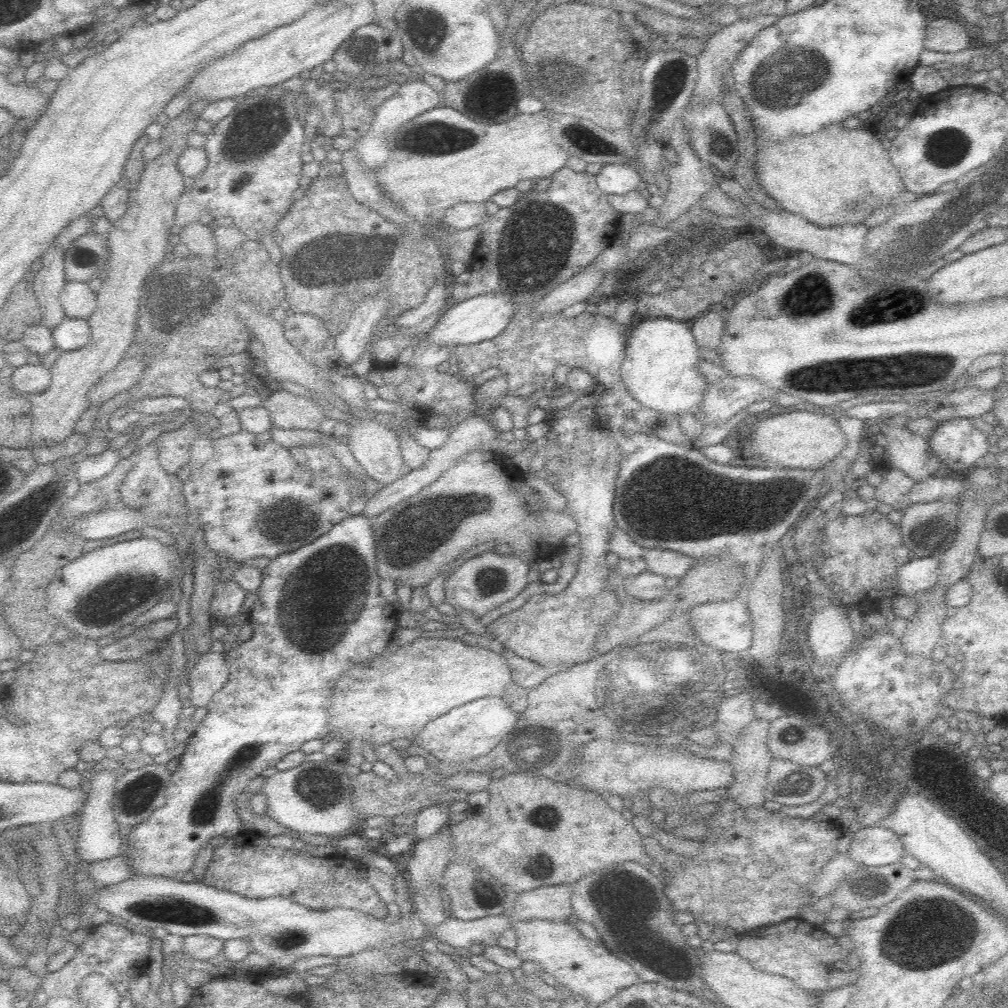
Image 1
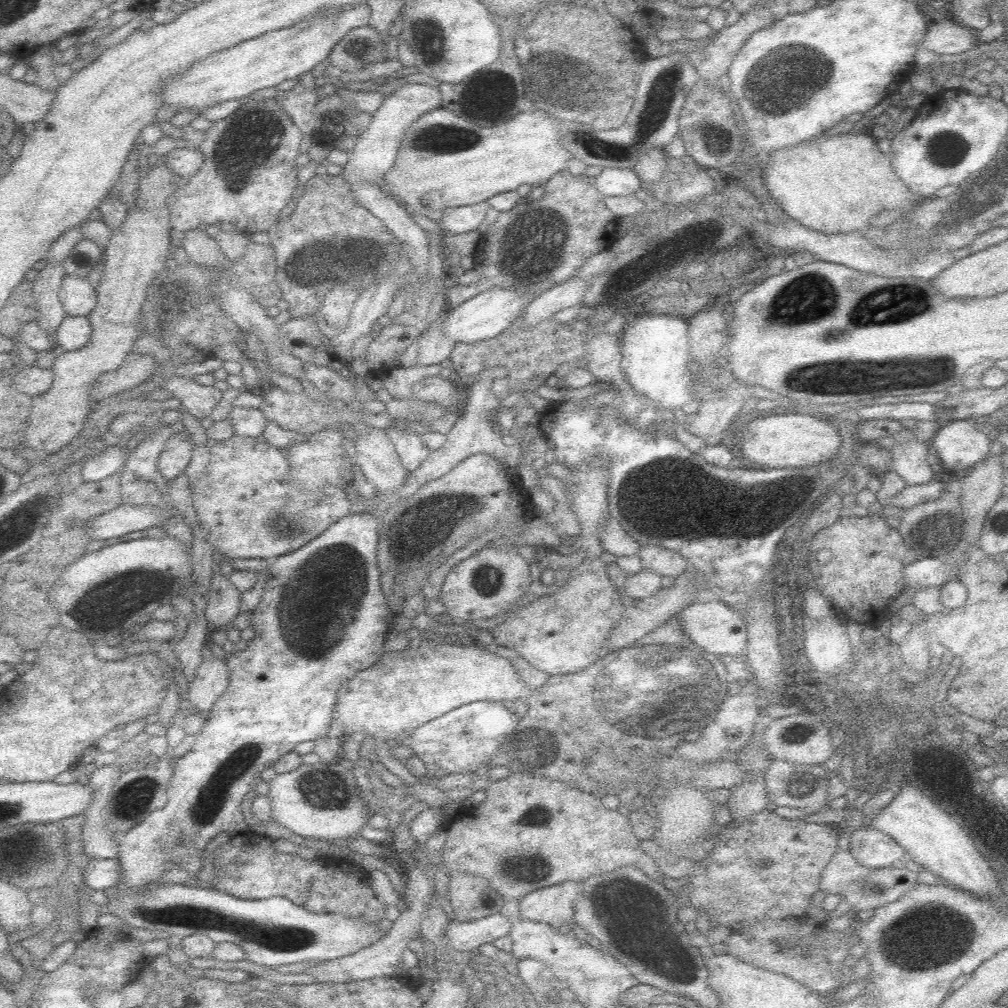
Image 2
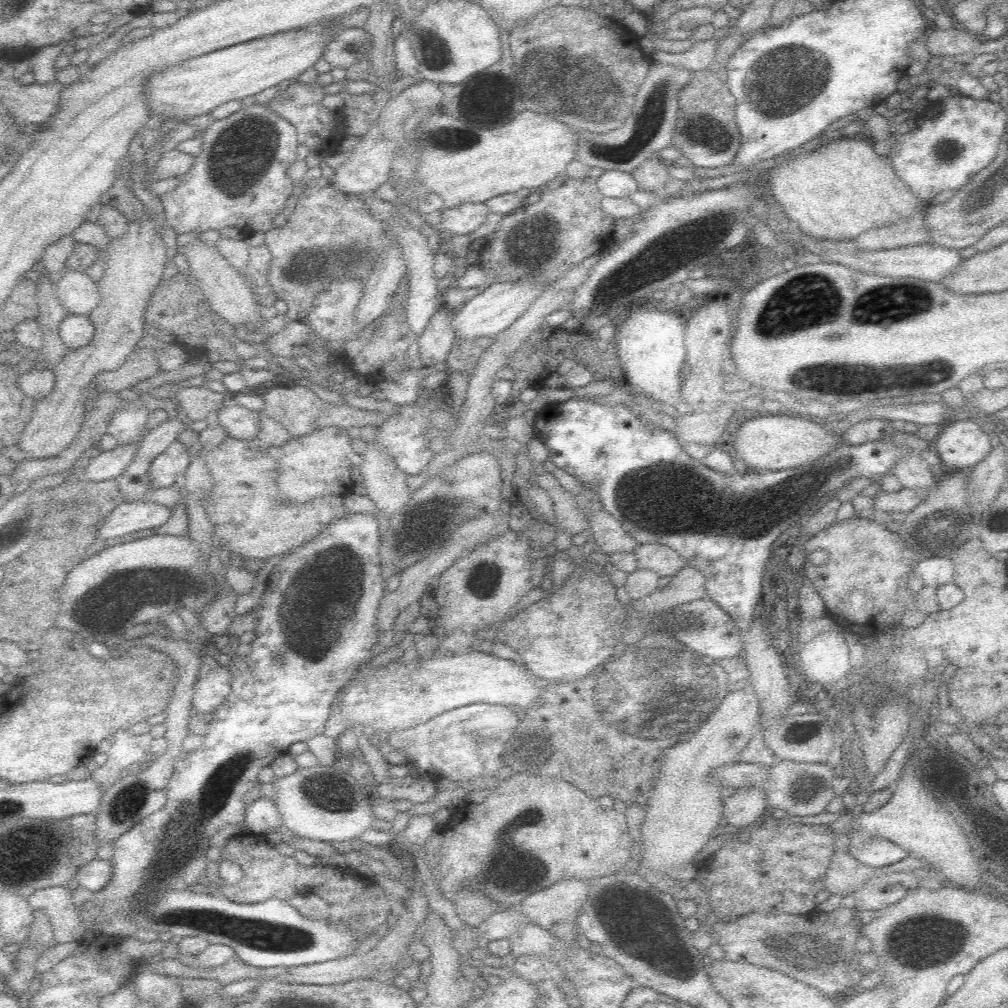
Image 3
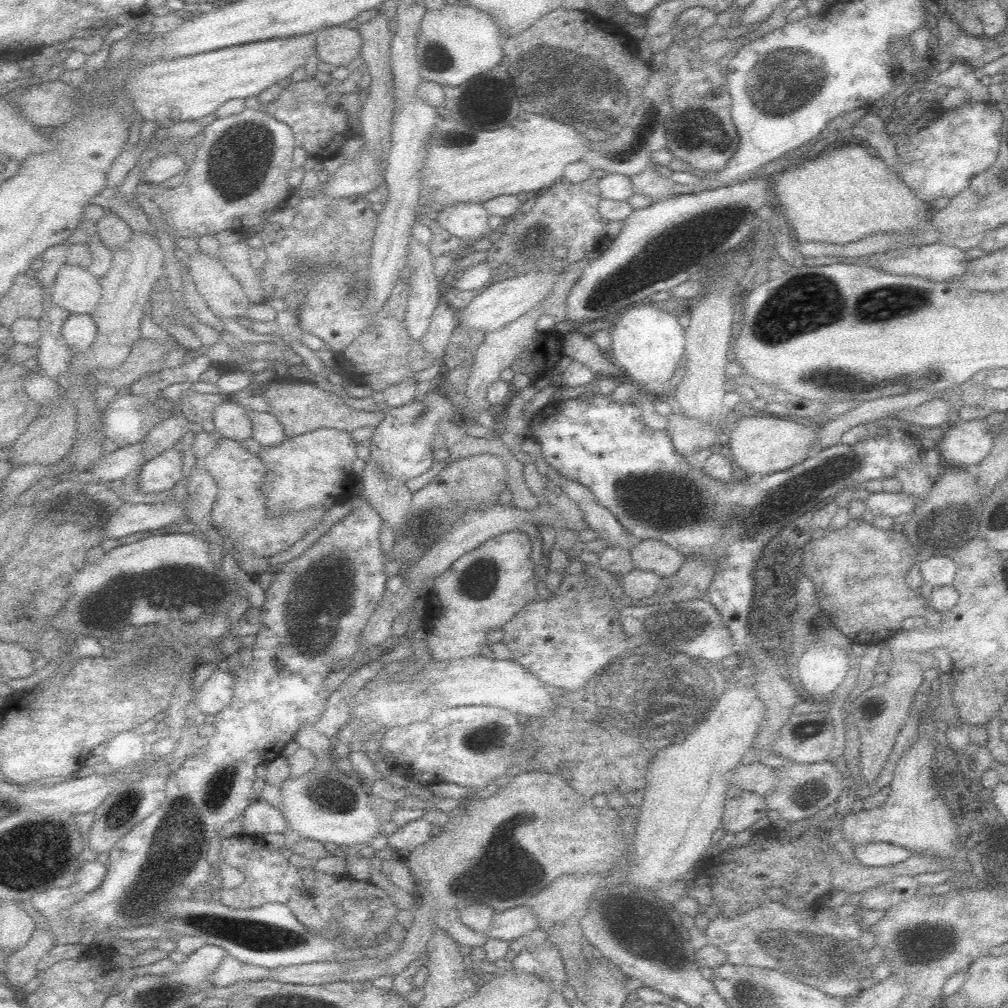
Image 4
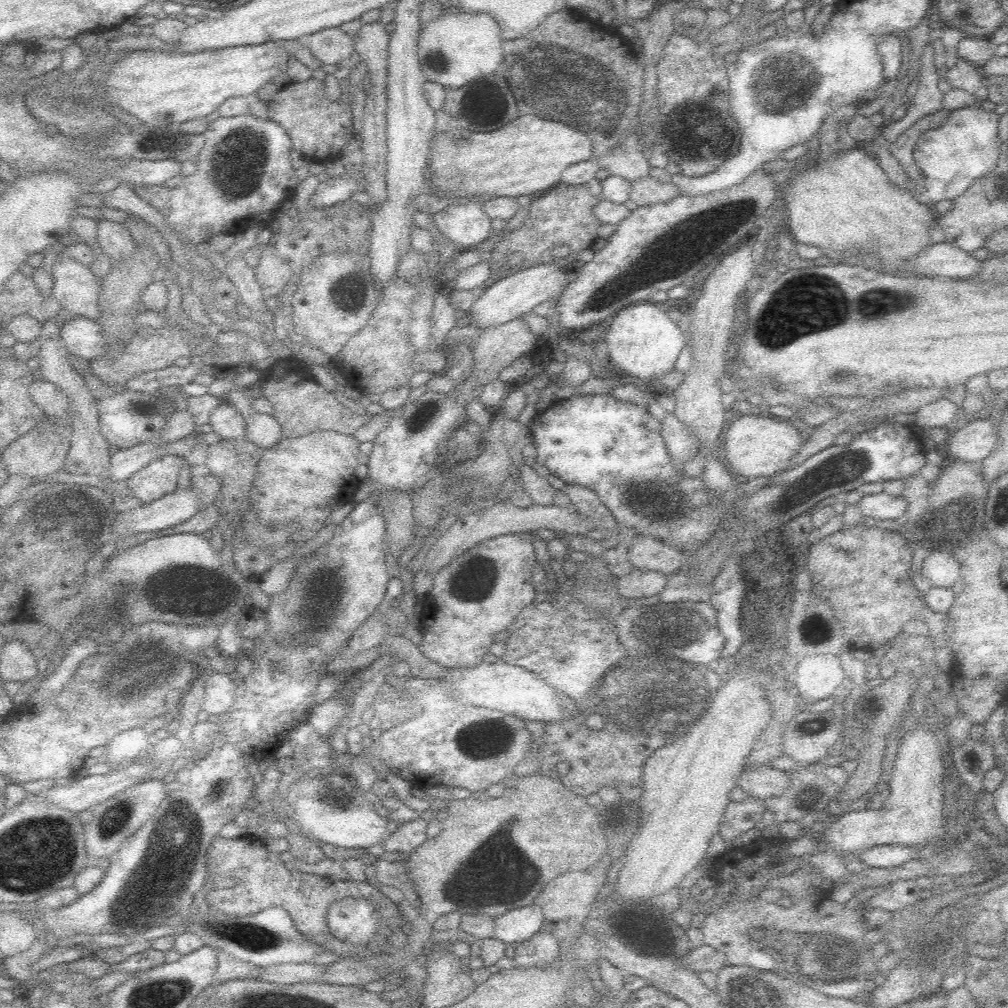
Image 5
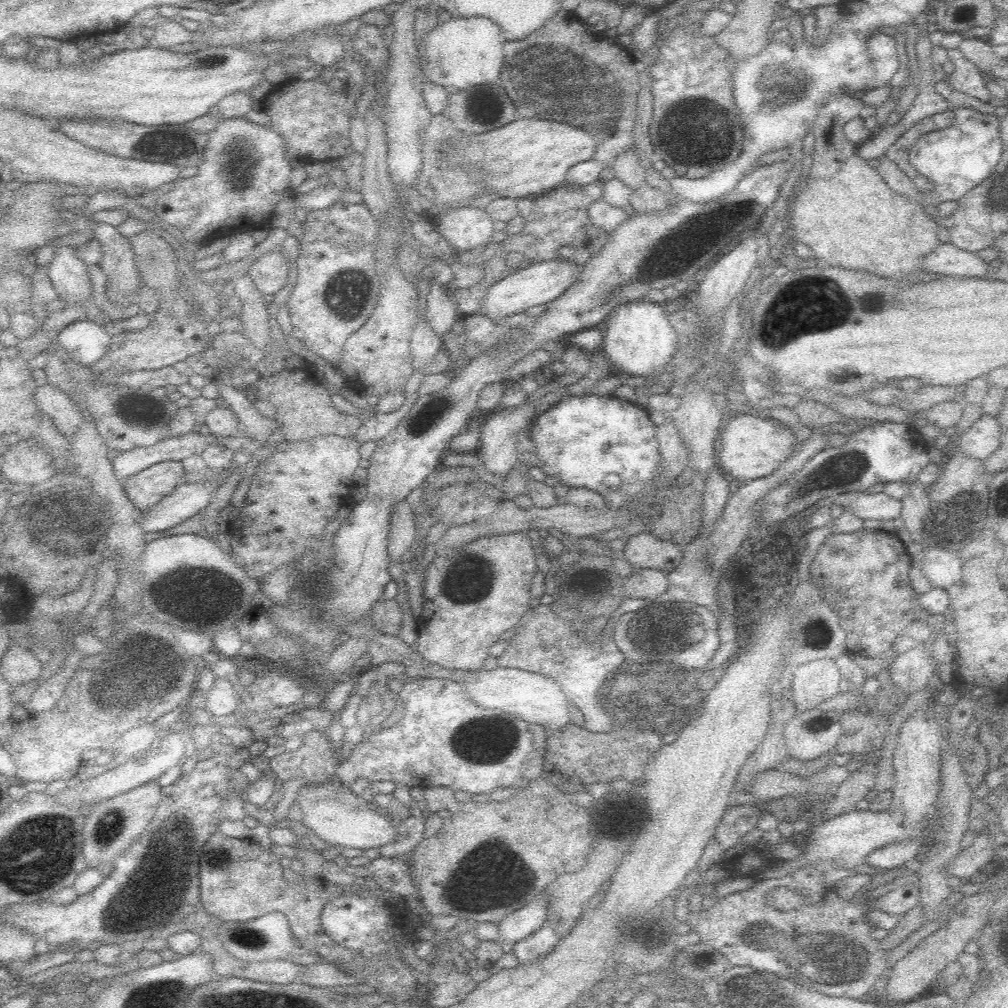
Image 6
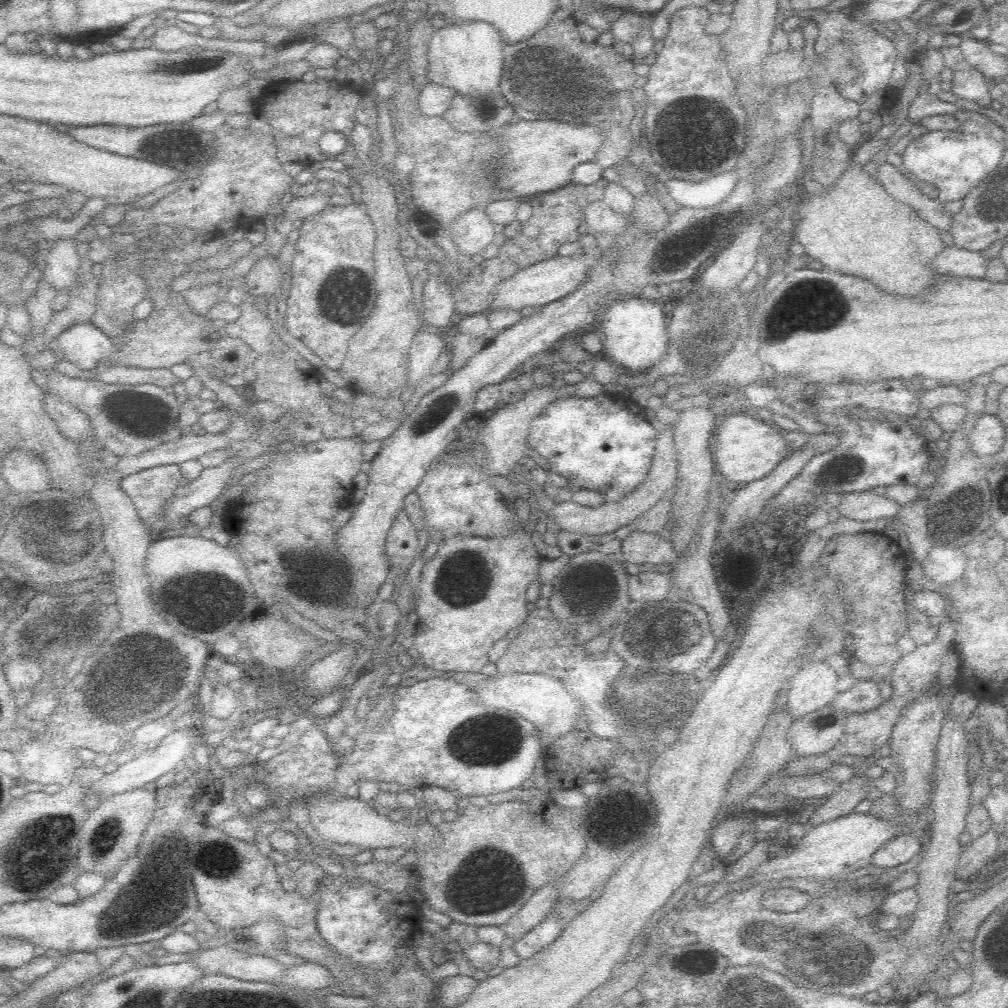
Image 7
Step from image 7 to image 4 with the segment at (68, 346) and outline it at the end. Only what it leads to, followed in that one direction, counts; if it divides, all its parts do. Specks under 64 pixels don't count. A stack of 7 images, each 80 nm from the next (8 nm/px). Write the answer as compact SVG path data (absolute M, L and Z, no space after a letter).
M72 314L61 328L61 335L74 354L84 352L96 338L96 324L88 314Z

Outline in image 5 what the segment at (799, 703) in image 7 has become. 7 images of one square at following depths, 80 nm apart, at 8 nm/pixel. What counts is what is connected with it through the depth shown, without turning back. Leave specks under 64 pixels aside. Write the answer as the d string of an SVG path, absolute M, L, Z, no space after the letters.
M808 656L796 670L794 684L804 702L824 700L842 684L844 672L838 656Z

